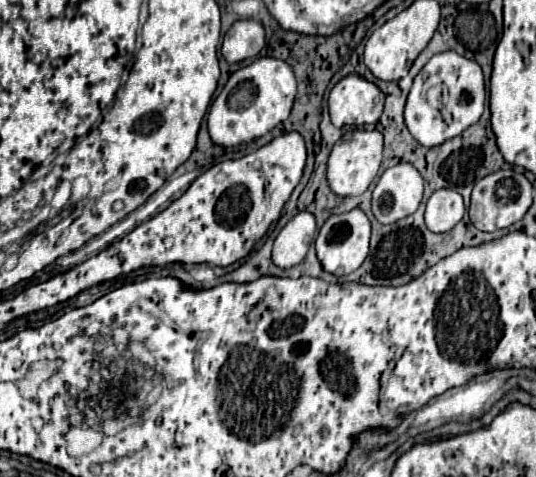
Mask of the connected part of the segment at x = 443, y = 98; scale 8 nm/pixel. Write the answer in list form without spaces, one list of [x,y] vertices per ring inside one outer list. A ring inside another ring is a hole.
[[[442,52],[430,58],[430,62],[422,68],[422,74],[414,78],[414,86],[406,100],[406,128],[410,134],[426,148],[440,146],[442,142],[462,134],[468,126],[476,124],[484,112],[484,98],[486,98],[486,86],[484,86],[484,74],[478,62],[468,60],[460,54]],[[428,90],[436,92],[434,98],[428,96]]]

